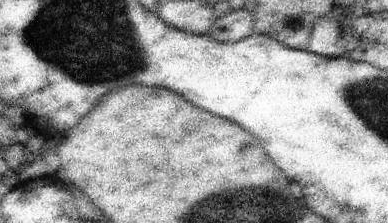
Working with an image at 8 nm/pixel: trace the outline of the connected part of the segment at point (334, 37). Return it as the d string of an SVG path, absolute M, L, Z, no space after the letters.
M321 17L313 25L308 50L323 57L337 58L345 54L345 40L340 21L331 17Z

